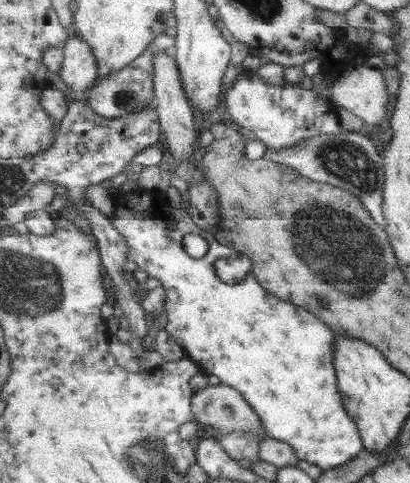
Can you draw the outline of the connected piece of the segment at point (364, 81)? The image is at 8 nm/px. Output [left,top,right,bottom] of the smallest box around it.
[330,64,389,126]

